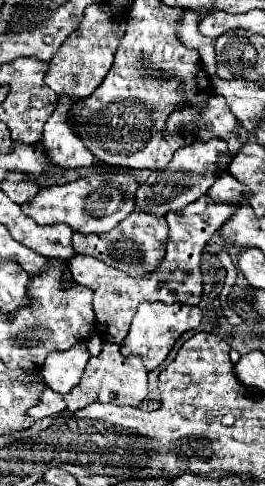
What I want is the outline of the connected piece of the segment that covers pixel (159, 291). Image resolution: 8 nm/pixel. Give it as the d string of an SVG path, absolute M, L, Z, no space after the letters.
M203 195L191 205L171 211L167 217L169 223L169 249L163 263L147 277L129 277L119 269L107 267L103 261L87 255L75 255L69 261L69 271L75 283L93 289L93 311L97 317L97 331L103 341L121 343L127 337L131 319L135 309L143 301L163 301L163 303L183 303L183 305L199 305L203 295L203 273L199 267L201 253L211 235L231 219L235 213L235 201L211 201L211 197Z

